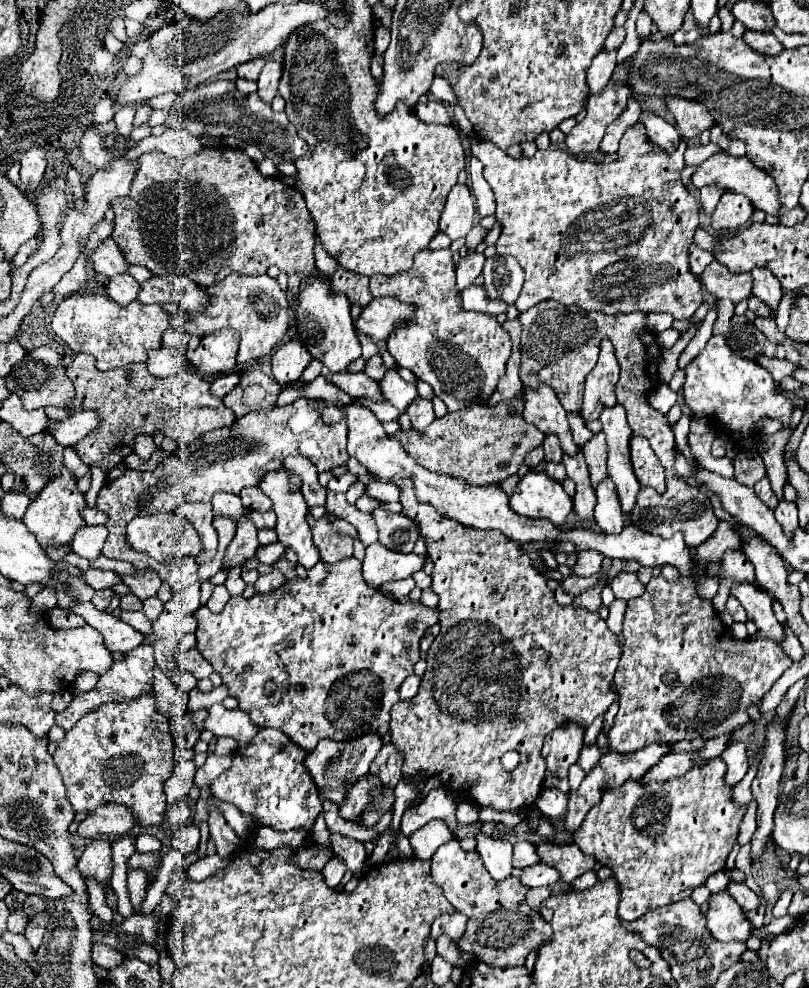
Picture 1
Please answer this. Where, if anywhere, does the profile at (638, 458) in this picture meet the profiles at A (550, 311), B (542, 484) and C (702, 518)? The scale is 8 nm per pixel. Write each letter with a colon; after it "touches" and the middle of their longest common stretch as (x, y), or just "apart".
A: touches (652, 449)
B: apart
C: touches (654, 488)

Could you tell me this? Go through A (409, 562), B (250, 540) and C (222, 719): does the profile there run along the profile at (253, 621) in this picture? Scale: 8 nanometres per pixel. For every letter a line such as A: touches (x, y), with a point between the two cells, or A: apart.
A: touches (365, 579)
B: apart
C: touches (249, 717)

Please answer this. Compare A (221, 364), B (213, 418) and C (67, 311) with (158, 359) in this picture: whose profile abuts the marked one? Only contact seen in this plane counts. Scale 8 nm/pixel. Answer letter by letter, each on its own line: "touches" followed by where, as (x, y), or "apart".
A: touches (187, 359)
B: touches (166, 376)
C: touches (150, 350)

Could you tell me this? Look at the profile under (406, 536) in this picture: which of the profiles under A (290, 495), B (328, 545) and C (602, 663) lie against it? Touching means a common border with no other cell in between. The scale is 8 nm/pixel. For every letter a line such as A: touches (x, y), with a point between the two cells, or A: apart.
A: apart
B: apart
C: touches (411, 522)

